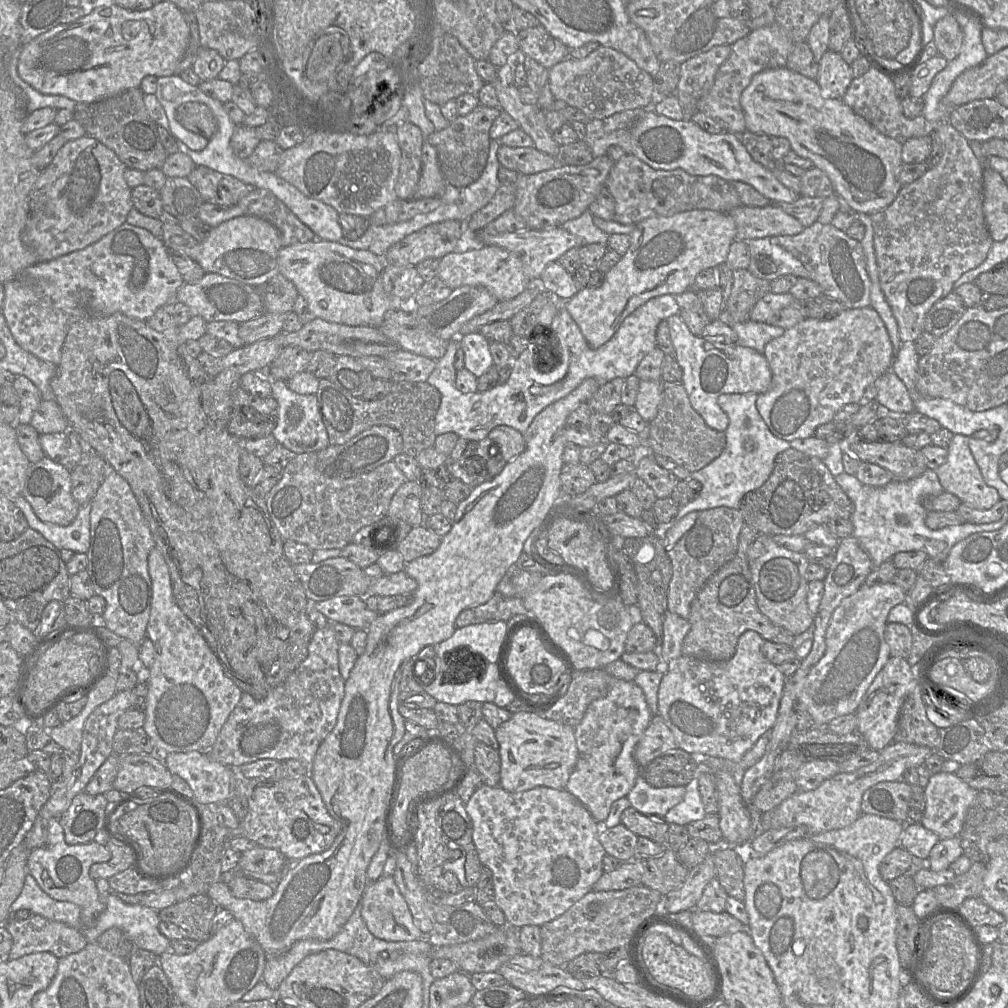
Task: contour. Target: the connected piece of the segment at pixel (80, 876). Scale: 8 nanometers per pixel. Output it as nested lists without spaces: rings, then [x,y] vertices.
[[[52,818],[48,824],[47,844],[31,850],[28,855],[27,873],[35,878],[40,888],[51,898],[79,906],[83,926],[92,927],[105,910],[106,904],[104,897],[97,891],[95,879],[90,876],[89,869],[92,864],[107,862],[110,858],[109,849],[95,840],[86,844],[68,844],[59,818]]]

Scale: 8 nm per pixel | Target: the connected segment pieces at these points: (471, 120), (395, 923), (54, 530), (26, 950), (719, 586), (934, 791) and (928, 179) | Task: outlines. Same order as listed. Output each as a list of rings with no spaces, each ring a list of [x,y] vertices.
[[[479,104],[466,115],[458,115],[449,126],[440,131],[434,131],[426,138],[437,151],[441,172],[446,183],[462,188],[469,186],[481,176],[489,156],[490,128],[499,116],[500,108],[491,108]]]
[[[392,876],[381,877],[370,882],[361,896],[361,916],[369,932],[384,941],[401,942],[418,940],[423,936],[420,929],[414,924],[411,912],[401,895]]]
[[[19,495],[15,504],[24,513],[28,526],[40,532],[58,549],[69,549],[75,553],[87,553],[90,546],[91,503],[80,506],[75,519],[67,526],[41,521],[33,511],[30,503]]]
[[[32,915],[24,920],[7,920],[4,927],[12,936],[8,959],[37,952],[49,952],[60,959],[79,952],[88,944],[79,929],[41,915]]]
[[[745,524],[735,556],[711,575],[693,599],[688,618],[690,630],[683,640],[682,655],[705,661],[727,661],[734,656],[738,640],[746,631],[757,632],[765,641],[792,646],[795,636],[774,625],[757,606],[747,551],[758,535]]]
[[[940,771],[931,775],[925,793],[925,811],[921,824],[941,839],[957,837],[962,829],[967,811],[976,799],[978,791],[970,787],[955,773]]]
[[[948,121],[933,126],[944,145],[940,162],[917,180],[902,186],[888,207],[870,215],[880,286],[897,321],[902,343],[914,342],[921,335],[930,308],[954,290],[955,281],[964,273],[985,261],[994,241],[983,213],[983,165],[974,155],[969,140]]]

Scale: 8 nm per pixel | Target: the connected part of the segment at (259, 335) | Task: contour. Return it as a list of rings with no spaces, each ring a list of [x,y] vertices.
[[[263,314],[239,324],[239,337],[243,346],[261,339],[273,338],[282,333],[287,314]]]

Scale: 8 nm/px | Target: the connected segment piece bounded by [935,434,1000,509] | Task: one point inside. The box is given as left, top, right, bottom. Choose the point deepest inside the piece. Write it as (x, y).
(960, 475)

